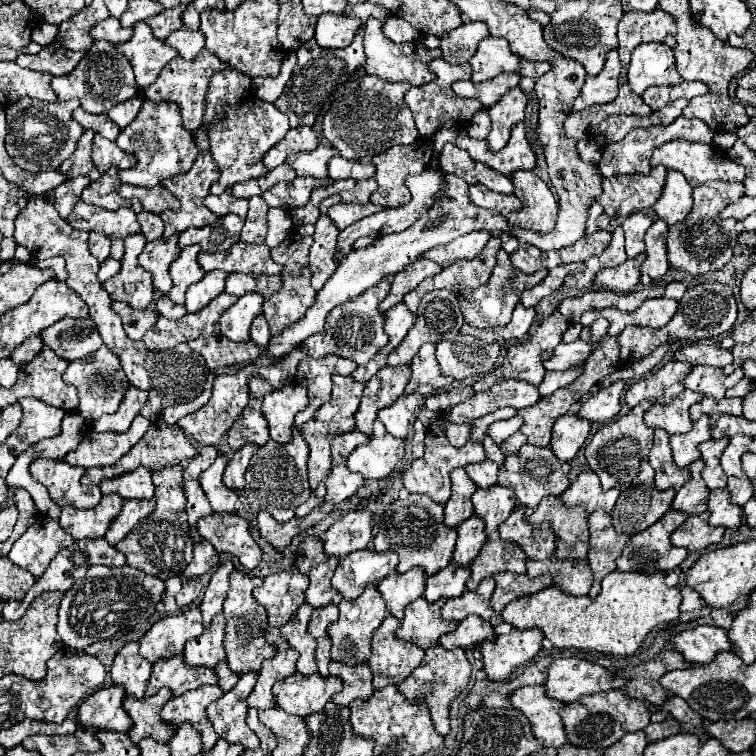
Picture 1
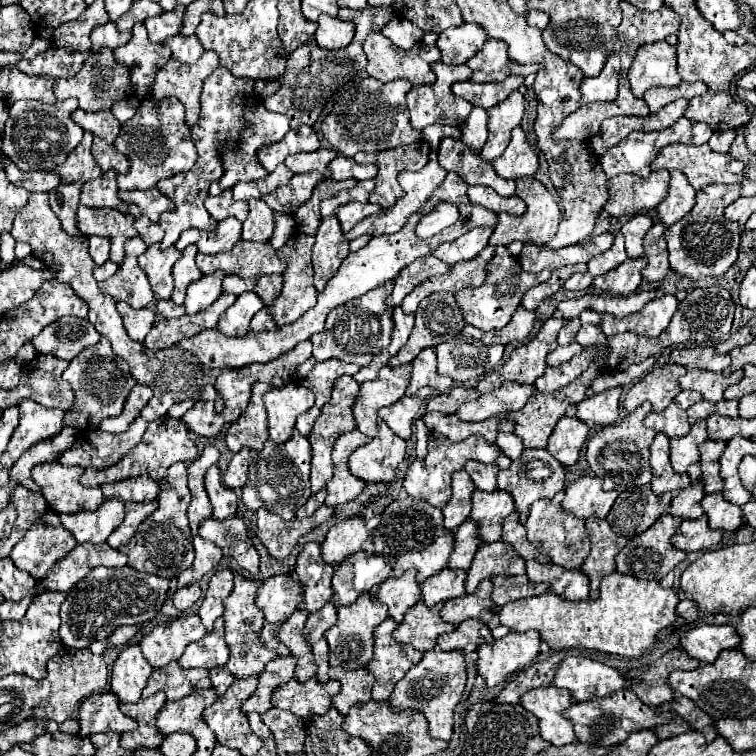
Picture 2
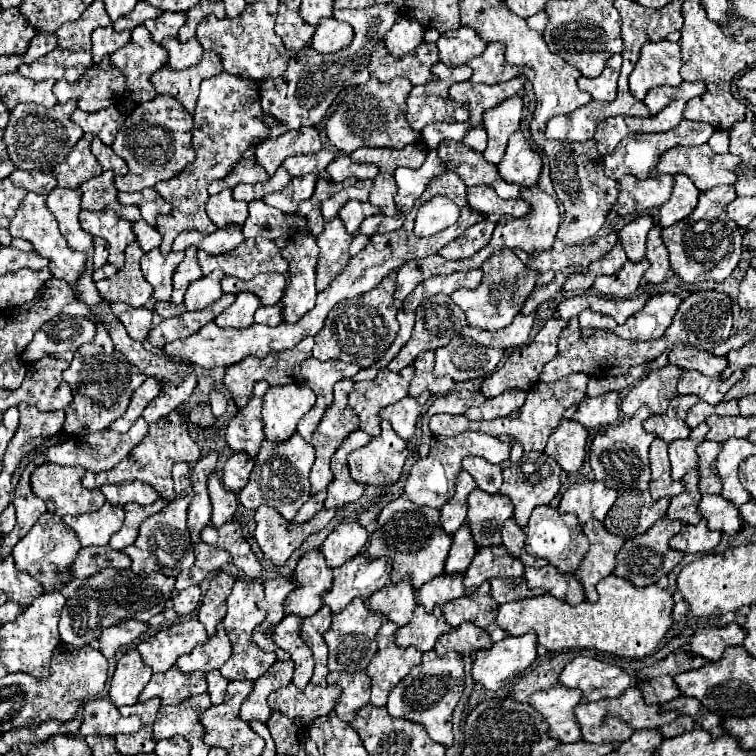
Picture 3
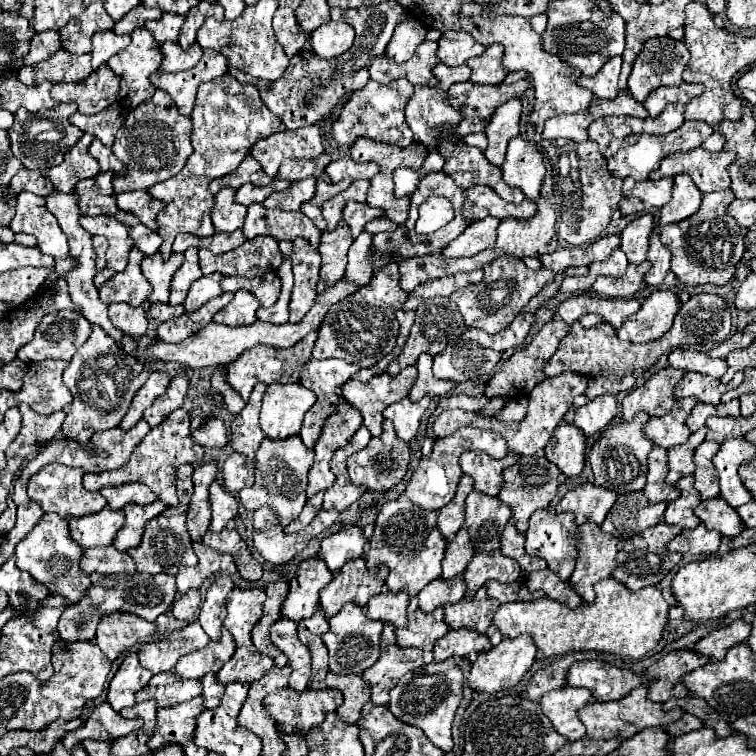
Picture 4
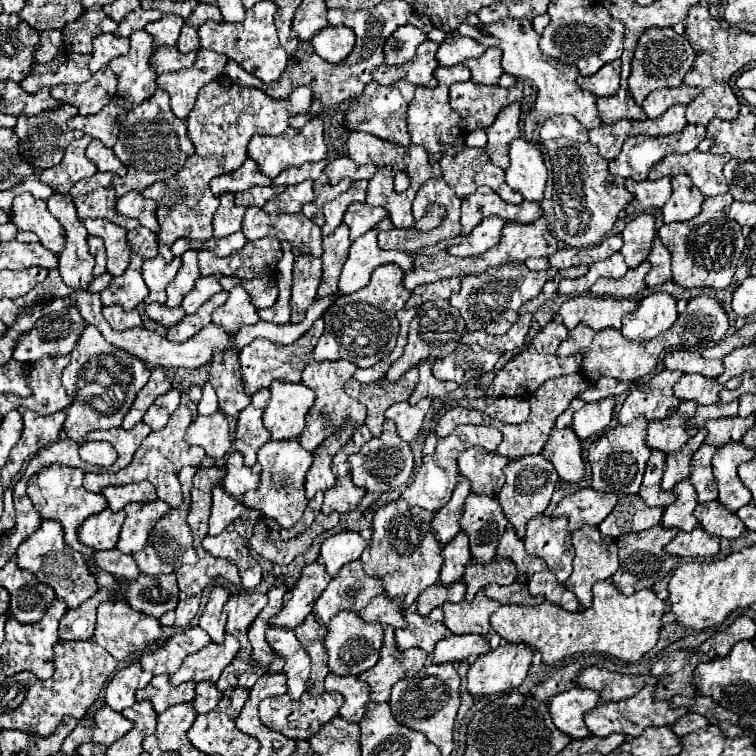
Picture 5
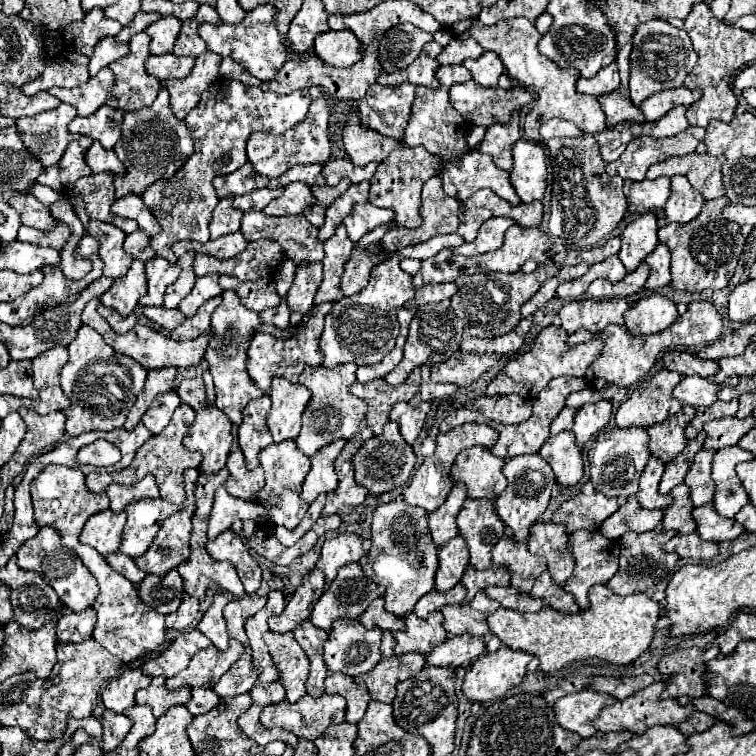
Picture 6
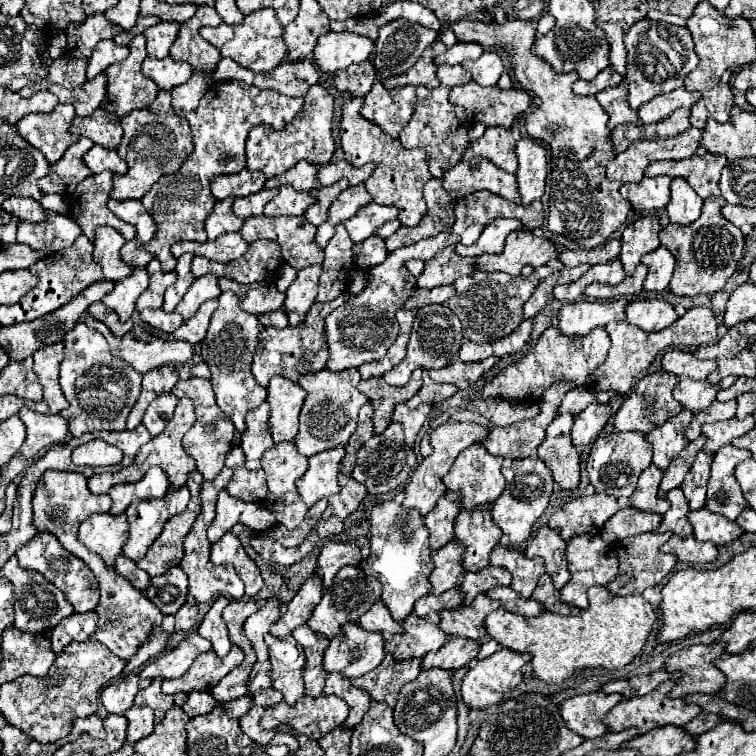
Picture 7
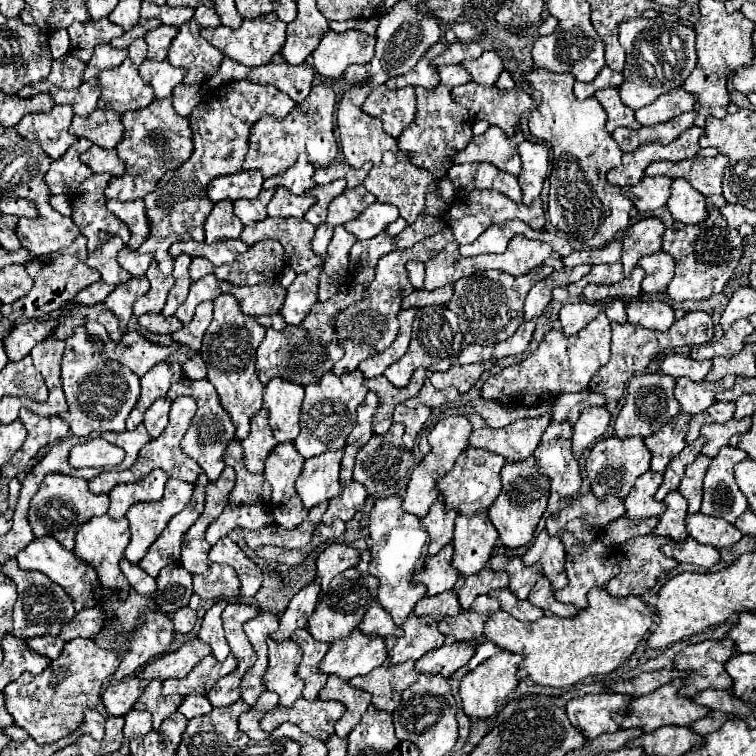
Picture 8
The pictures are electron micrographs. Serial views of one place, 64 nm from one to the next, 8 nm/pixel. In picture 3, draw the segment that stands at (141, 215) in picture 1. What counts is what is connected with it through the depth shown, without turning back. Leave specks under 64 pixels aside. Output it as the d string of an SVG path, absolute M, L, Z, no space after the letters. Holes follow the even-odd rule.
M144 220L134 222L134 234L136 234L136 240L140 242L144 252L152 250L152 248L158 248L160 242L162 242L160 232L154 226L150 226L148 222L144 222Z

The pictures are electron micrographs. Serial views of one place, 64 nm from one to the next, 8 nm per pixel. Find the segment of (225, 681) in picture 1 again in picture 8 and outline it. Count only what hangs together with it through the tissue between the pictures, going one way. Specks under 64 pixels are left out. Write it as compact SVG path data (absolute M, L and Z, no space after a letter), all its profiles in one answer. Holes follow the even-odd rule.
M192 694L192 696L186 696L186 698L184 698L184 702L180 704L178 710L190 720L190 718L194 718L194 716L212 712L212 704L210 704L210 700L208 700L206 696L202 696L202 694Z

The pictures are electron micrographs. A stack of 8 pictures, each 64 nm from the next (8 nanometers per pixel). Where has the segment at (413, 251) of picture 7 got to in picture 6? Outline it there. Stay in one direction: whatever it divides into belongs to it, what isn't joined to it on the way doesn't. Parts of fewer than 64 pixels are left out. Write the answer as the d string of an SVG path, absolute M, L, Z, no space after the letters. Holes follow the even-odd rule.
M448 234L398 250L385 262L374 267L370 274L370 282L362 292L354 296L344 296L342 300L334 302L332 310L326 314L326 326L320 336L320 352L324 356L322 366L338 366L340 362L356 362L358 366L378 364L396 346L396 338L398 338L396 312L406 304L406 300L414 296L412 276L402 270L400 261L404 256L424 260L444 248L460 246L462 242L464 240L460 238L460 234Z

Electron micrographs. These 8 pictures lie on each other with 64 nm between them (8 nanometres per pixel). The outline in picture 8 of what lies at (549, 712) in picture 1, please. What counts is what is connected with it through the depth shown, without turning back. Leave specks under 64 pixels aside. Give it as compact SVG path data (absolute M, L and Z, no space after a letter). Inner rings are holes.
M614 692L588 694L570 700L564 710L572 726L576 726L576 730L580 730L588 740L592 740L604 732L618 730L616 722L612 722L612 712L624 714L630 700L632 698Z

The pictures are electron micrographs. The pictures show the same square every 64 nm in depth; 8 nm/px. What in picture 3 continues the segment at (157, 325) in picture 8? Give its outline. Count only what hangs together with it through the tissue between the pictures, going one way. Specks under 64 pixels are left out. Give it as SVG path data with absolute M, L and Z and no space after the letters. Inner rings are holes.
M156 302L156 308L154 312L162 318L172 318L172 316L180 316L186 312L186 306L184 304L172 304L172 302Z

